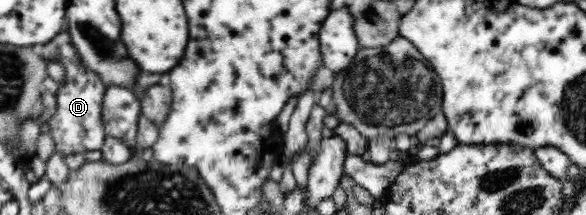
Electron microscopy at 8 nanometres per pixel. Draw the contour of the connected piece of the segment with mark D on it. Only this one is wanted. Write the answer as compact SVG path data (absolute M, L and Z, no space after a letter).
M67 30L59 33L53 40L46 45L39 47L38 51L44 60L58 60L63 63L66 70L64 83L58 88L57 112L49 122L51 127L51 137L55 141L59 157L63 160L68 155L84 154L90 151L99 151L105 144L106 133L102 120L102 103L105 94L105 85L99 79L99 75L81 67L79 55L75 47L71 44L71 37Z

